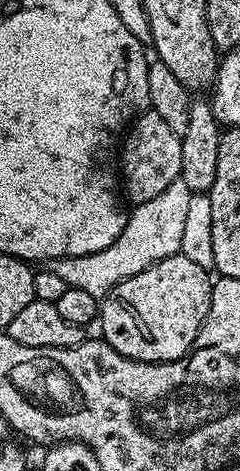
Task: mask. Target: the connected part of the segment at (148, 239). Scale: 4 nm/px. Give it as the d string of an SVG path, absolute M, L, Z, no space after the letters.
M179 178L172 181L163 193L142 203L135 203L127 215L120 238L96 254L65 256L49 261L49 268L65 282L67 288L85 290L96 297L107 296L120 282L148 270L156 262L181 253L180 242L184 238L184 221L188 215L188 202L192 193Z

